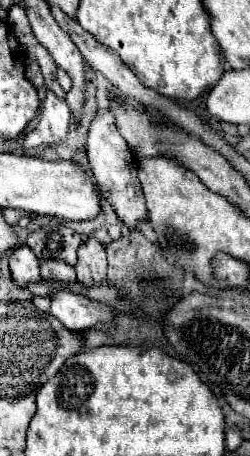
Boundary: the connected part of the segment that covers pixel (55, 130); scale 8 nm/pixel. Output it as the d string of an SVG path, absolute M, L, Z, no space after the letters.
M49 91L41 107L41 119L37 127L31 133L27 133L27 137L21 141L22 149L30 150L39 146L63 143L69 133L69 127L71 127L71 113L67 103L57 99Z

